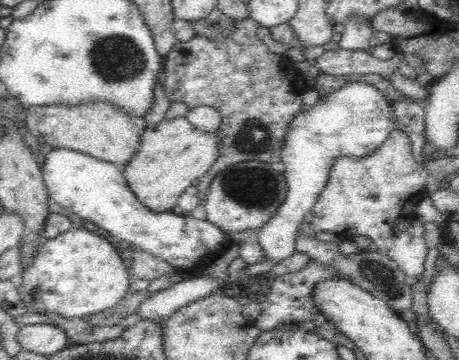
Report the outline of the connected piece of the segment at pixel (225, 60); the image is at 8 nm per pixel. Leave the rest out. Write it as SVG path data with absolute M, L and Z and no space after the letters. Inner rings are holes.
M235 20L231 36L209 40L195 34L189 42L176 41L164 58L161 84L172 103L183 102L190 109L205 105L219 109L221 124L216 134L222 143L218 162L199 180L198 197L205 204L209 186L215 176L235 164L259 161L279 164L289 123L301 112L307 78L301 82L283 82L283 72L291 70L284 55L271 53L257 36L260 24L255 20ZM283 66L287 70L283 70Z

